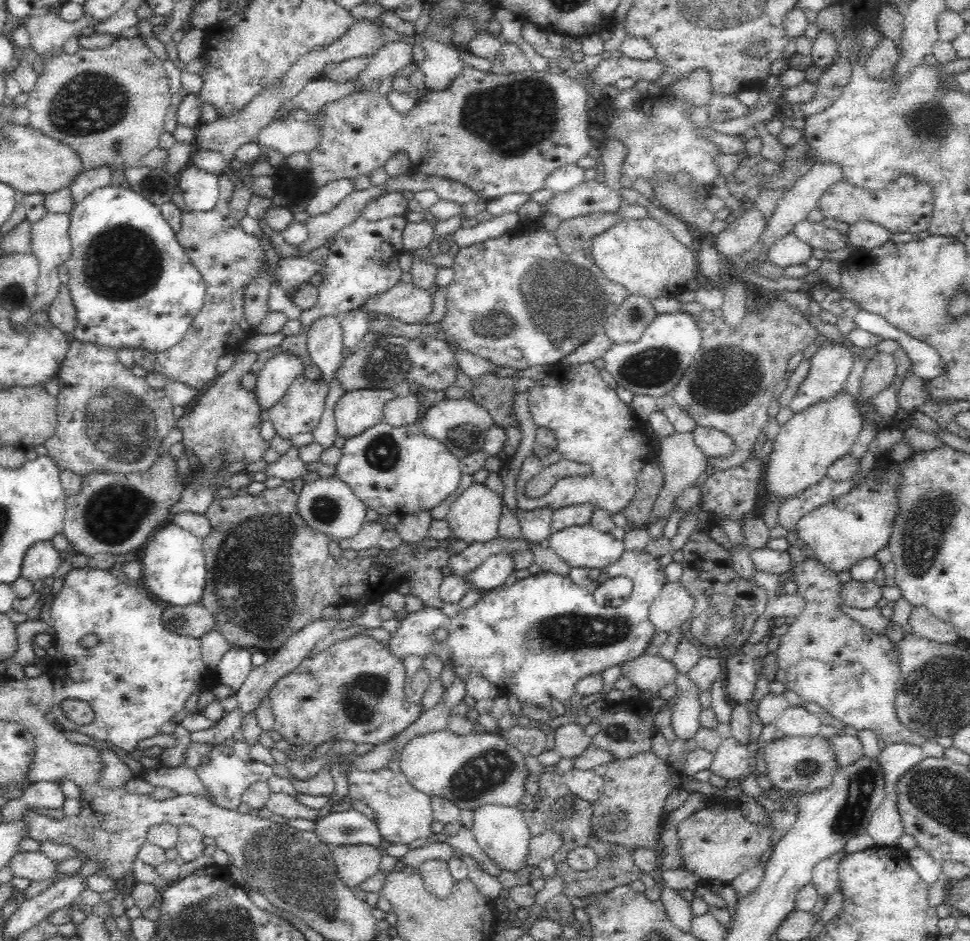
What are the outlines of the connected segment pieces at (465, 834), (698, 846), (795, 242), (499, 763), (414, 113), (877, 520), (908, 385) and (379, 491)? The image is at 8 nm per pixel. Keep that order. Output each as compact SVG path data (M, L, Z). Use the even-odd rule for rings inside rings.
M463 824L456 835L450 835L446 840L453 848L456 848L461 854L468 854L476 860L478 866L490 874L490 876L499 876L502 870L496 866L495 862L482 850L482 847L476 842L472 830L467 829Z
M711 804L693 812L677 826L680 852L684 860L684 870L700 876L702 883L717 879L729 883L738 878L745 870L751 869L760 861L760 857L770 844L774 827L750 823L744 819L742 811L736 808L714 810Z
M793 232L775 240L768 250L768 260L774 266L786 268L794 264L805 264L812 256L812 246L802 242Z
M450 729L429 732L412 737L399 756L400 770L408 779L408 782L428 796L440 795L452 801L456 806L464 810L478 810L484 804L496 804L500 806L517 806L527 799L526 782L532 778L531 771L525 763L525 756L520 750L510 745L504 737L498 733L456 734Z
M610 56L607 59L602 59L599 62L598 67L591 73L590 79L588 79L588 86L581 84L579 80L574 80L566 75L551 74L548 71L534 72L534 70L526 70L520 73L505 72L502 76L493 75L489 72L483 72L482 70L476 70L471 67L464 67L457 78L447 90L440 92L426 92L422 96L417 98L416 104L410 112L406 114L400 114L386 99L386 97L380 95L378 91L371 90L365 92L355 92L346 95L338 100L326 103L321 109L321 135L316 148L312 149L309 155L310 162L310 177L312 177L312 190L308 190L302 198L298 198L297 202L294 202L292 206L289 206L290 213L293 214L298 211L305 210L309 200L314 196L315 192L327 182L338 180L341 178L354 179L359 174L370 174L377 168L384 167L386 162L398 152L406 152L409 156L411 169L416 172L421 172L428 175L436 175L437 177L444 177L444 179L450 179L466 186L469 186L480 199L495 199L499 196L504 196L508 193L528 193L536 192L544 188L544 182L546 178L554 172L557 168L564 165L574 164L577 160L580 160L583 156L588 154L588 151L592 149L592 138L588 135L588 126L590 126L590 119L588 117L588 106L586 106L586 100L590 98L589 90L597 88L602 91L606 86L614 86L621 78L632 78L634 81L647 80L656 81L662 74L664 74L665 66L655 58L650 60L636 60L634 58L628 58L627 56Z
M902 438L890 450L878 455L875 468L882 470L878 478L872 474L873 469L866 482L862 482L844 496L836 498L836 501L805 514L797 522L797 538L802 539L812 548L815 559L829 570L840 573L849 571L856 562L875 556L878 551L888 546L894 518L900 511L897 497L901 465L912 459L914 455L914 448L908 445L905 438Z
M906 369L906 378L902 383L901 389L897 394L899 407L909 414L914 414L918 410L918 406L926 404L926 402L935 402L936 404L952 404L952 399L938 399L930 396L924 389L924 380L919 376L914 376Z
M382 421L370 426L362 434L346 439L334 478L340 478L341 482L348 484L366 508L374 509L379 514L390 516L396 513L402 517L424 509L431 510L459 488L462 475L459 459L442 442L424 435L417 423L389 426Z

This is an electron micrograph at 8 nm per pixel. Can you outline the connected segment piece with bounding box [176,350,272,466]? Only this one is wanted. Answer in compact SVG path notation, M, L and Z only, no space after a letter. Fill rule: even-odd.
M238 350L232 366L204 388L196 405L190 408L190 414L184 413L181 418L177 419L176 427L182 430L184 451L191 457L193 465L206 464L218 454L227 454L225 462L248 462L251 464L260 461L264 454L272 449L272 444L260 435L263 420L261 419L261 408L255 393L252 390L246 390L241 383L242 377L251 370L257 358L258 353Z

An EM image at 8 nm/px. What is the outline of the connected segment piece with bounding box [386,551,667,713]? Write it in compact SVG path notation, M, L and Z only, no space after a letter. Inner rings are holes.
M625 551L623 556L620 556L619 560L616 560L613 564L606 566L601 575L597 578L596 581L591 582L588 586L578 586L574 581L570 580L568 576L560 576L558 574L553 574L552 572L538 572L538 574L534 576L528 576L527 578L519 579L514 582L511 586L505 586L504 583L500 586L496 586L496 588L488 589L486 593L482 594L480 599L470 608L460 608L460 610L456 613L456 617L447 617L442 613L441 609L432 608L432 607L424 607L422 610L417 612L411 612L401 620L399 627L396 631L392 632L392 638L390 638L390 642L386 642L386 647L392 651L392 655L394 657L398 657L398 659L404 660L410 654L416 654L423 658L426 653L434 653L434 655L440 657L442 659L442 663L450 659L452 661L452 667L454 667L454 673L456 673L456 677L460 677L462 681L465 682L467 676L470 673L474 673L474 675L484 675L488 681L492 682L494 686L498 687L501 694L506 696L516 695L520 701L520 707L524 703L530 703L531 705L537 705L538 707L546 707L547 710L553 713L553 702L558 701L558 703L570 702L572 696L576 694L575 684L584 676L590 676L590 674L600 674L610 666L621 666L625 662L630 660L634 660L634 658L638 658L641 654L644 654L647 651L648 645L650 644L650 640L652 640L652 636L656 634L656 627L654 627L654 623L648 618L648 610L652 606L652 602L654 602L654 598L660 594L660 590L667 583L666 574L664 572L665 567L659 562L658 557L654 557L652 554L649 554L646 551ZM616 576L624 576L626 578L630 578L633 582L633 591L631 595L628 597L628 600L624 601L624 604L617 606L616 608L612 607L603 607L596 603L595 598L593 597L594 591L602 584L602 582L606 582L606 580L610 580L610 578L615 578ZM438 628L446 628L449 635L442 639L441 641L436 641L432 634L438 630Z

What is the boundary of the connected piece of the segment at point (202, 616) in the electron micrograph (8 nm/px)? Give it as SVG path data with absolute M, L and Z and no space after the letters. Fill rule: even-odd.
M188 604L186 606L168 605L162 610L162 625L174 634L200 638L216 626L210 610L204 606Z

